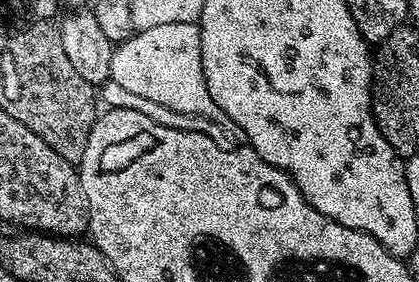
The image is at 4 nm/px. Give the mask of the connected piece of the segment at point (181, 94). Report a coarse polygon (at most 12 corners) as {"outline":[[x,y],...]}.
{"outline":[[197,24],[135,31],[110,79],[129,93],[244,130],[208,94]]}

